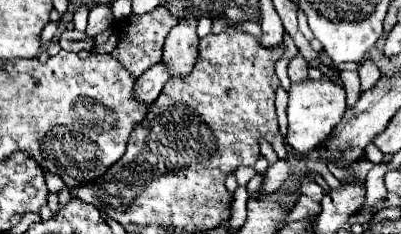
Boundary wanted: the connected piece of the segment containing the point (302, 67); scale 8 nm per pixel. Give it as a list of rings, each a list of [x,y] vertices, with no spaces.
[[[296,55],[290,65],[288,65],[288,77],[292,83],[300,83],[300,81],[306,81],[308,79],[308,63],[304,57]]]

